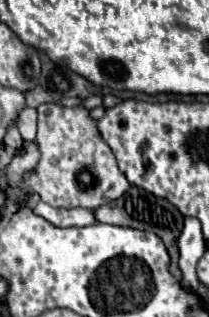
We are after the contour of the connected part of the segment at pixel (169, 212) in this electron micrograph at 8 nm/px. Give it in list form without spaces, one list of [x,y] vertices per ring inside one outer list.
[[[131,187],[121,199],[117,199],[115,203],[109,203],[109,205],[103,205],[99,209],[95,209],[95,219],[99,223],[109,223],[109,225],[117,225],[117,227],[131,227],[131,229],[139,229],[139,231],[149,231],[149,233],[155,233],[167,247],[169,251],[169,257],[171,257],[171,265],[169,265],[169,273],[175,275],[177,279],[181,277],[181,271],[177,267],[177,259],[179,259],[179,253],[177,253],[177,237],[183,229],[183,215],[179,213],[179,209],[175,205],[171,205],[167,199],[161,199],[161,197],[155,197],[151,193],[145,193],[141,191],[139,187]]]

